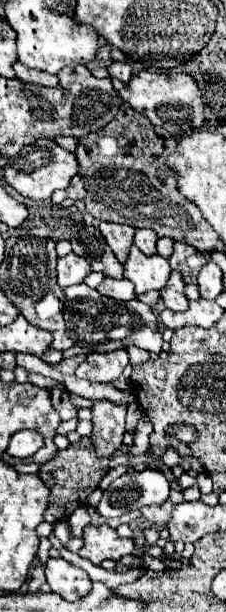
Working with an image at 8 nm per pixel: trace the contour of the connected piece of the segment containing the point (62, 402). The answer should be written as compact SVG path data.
M55 387L55 389L51 389L51 393L53 393L53 397L51 397L53 407L55 407L55 411L59 413L61 419L77 417L77 407L69 403L69 393L67 391L57 391L57 387Z

